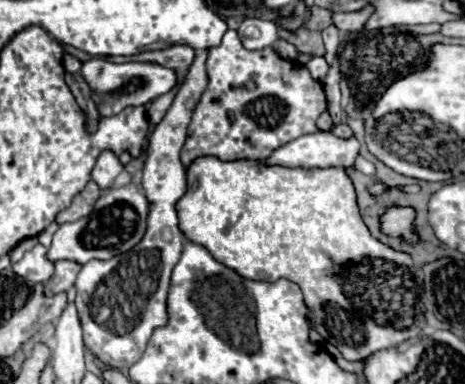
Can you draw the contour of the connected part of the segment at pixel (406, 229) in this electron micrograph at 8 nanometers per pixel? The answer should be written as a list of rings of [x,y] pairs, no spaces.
[[[391,205],[383,215],[379,215],[379,229],[387,237],[397,237],[409,245],[415,245],[421,241],[419,231],[415,227],[415,217],[417,211],[413,207]]]

